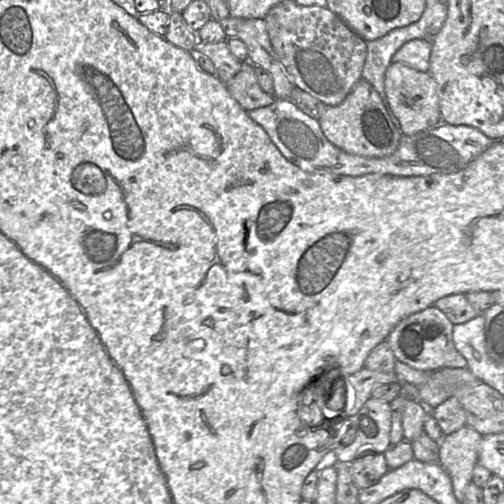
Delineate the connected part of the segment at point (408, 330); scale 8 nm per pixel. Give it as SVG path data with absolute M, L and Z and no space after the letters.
M434 305L400 320L387 337L396 360L419 371L434 372L443 368L466 368L465 358L453 344L454 324Z

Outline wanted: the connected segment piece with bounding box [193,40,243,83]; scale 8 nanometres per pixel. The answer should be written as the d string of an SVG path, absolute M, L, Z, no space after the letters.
M197 41L194 50L210 58L216 68L216 76L223 82L228 83L241 70L242 64L231 53L227 41L206 43Z

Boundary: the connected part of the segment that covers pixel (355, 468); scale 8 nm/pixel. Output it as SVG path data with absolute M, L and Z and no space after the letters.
M376 453L364 454L350 465L353 483L359 490L374 485L389 469L384 454Z

